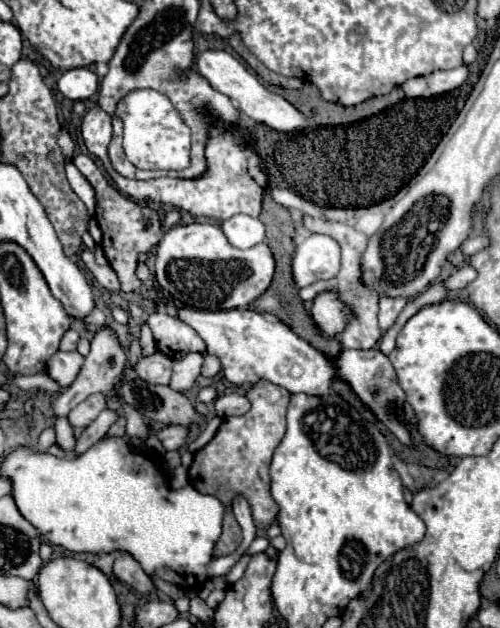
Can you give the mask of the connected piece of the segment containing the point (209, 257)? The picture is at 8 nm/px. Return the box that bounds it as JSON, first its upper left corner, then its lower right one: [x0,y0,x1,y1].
[155,222,275,310]

